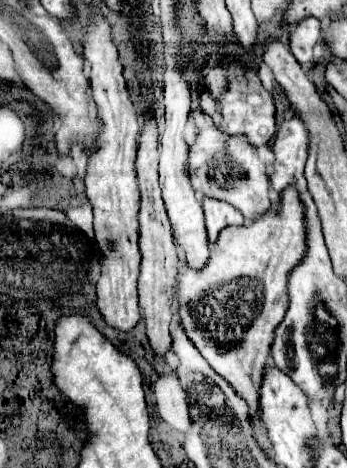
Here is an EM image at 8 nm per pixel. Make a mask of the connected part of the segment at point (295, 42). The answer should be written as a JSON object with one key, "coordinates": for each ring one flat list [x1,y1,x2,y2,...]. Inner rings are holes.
{"coordinates":[[307,17,299,25,289,27,289,33,291,33,289,51,295,55,295,59,301,65,313,63,313,47,323,41,319,21,315,17]]}

